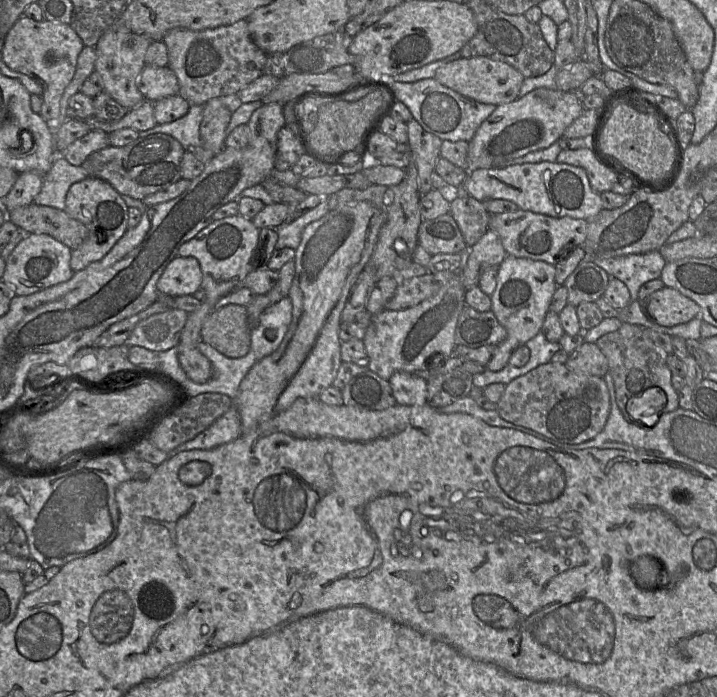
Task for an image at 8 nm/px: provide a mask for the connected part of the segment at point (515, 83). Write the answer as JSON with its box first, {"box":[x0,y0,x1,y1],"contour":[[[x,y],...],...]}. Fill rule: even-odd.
{"box":[434,57,524,105],"contour":[[[473,57],[453,60],[438,68],[434,78],[442,85],[476,102],[502,105],[519,97],[524,76],[509,64],[488,57]]]}

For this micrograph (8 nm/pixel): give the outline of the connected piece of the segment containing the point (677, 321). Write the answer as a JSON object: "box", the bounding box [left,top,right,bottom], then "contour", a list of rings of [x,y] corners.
{"box":[642,287,700,327],"contour":[[[671,287],[652,293],[642,302],[642,309],[651,322],[664,327],[684,324],[700,315],[699,305]]]}

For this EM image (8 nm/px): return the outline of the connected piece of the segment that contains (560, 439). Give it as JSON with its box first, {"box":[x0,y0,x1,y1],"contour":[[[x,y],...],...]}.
{"box":[495,362,610,445],"contour":[[[548,362],[507,384],[495,410],[507,422],[534,430],[557,444],[573,445],[589,441],[603,430],[610,413],[610,396],[604,378],[575,373],[564,364]]]}

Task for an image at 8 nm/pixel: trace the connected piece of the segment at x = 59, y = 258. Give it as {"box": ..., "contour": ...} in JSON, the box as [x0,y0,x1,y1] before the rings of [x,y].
{"box":[2,233,73,296],"contour":[[[29,233],[6,260],[2,281],[9,284],[18,296],[26,296],[66,282],[73,276],[70,267],[72,250],[48,234]]]}

